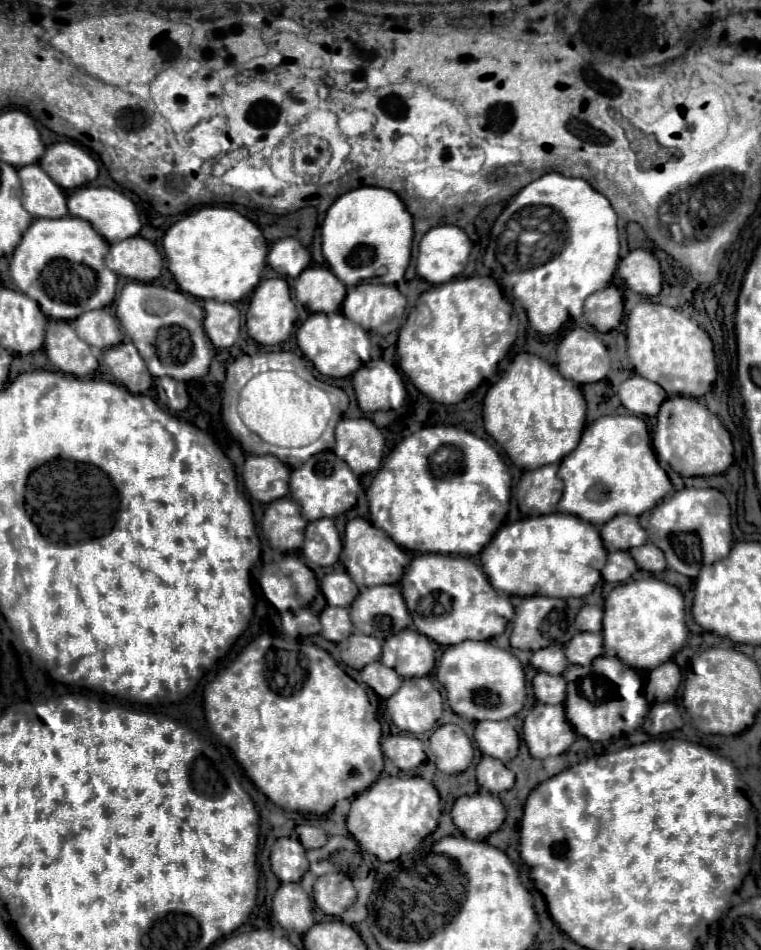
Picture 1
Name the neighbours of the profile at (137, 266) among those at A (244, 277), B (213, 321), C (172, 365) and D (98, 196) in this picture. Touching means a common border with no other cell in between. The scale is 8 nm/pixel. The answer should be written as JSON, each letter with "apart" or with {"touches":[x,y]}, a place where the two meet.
{"A":{"touches":[163,258]},"B":"apart","C":{"touches":[142,281]},"D":{"touches":[124,238]}}

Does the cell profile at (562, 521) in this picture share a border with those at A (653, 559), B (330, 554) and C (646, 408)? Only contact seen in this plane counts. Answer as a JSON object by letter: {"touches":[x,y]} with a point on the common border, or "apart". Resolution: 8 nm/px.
{"A":"apart","B":"apart","C":"apart"}

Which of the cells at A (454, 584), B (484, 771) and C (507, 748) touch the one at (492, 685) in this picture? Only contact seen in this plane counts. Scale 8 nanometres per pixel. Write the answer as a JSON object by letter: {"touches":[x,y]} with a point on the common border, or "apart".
{"A":{"touches":[463,640]},"B":"apart","C":{"touches":[493,720]}}

